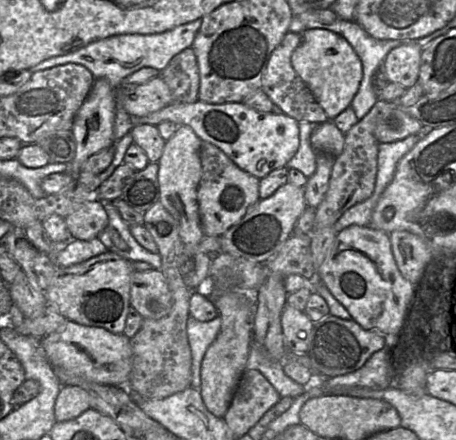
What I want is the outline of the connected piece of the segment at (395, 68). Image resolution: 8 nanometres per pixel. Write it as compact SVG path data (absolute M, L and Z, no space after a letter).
M402 40L403 43L393 48L385 57L382 68L389 82L398 83L405 88L413 86L418 81L421 50L416 40Z

